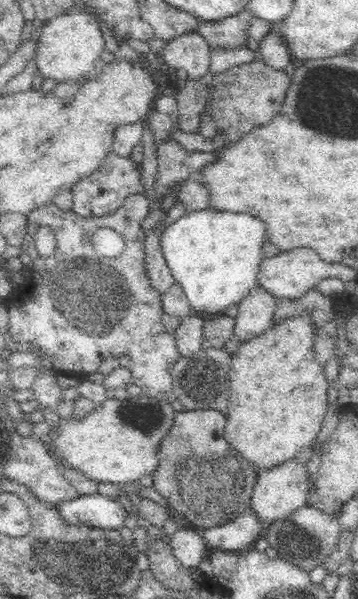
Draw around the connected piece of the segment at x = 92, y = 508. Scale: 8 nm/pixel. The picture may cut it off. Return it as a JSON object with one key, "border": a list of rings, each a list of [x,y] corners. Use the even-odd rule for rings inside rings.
{"border":[[[91,492],[57,505],[72,524],[87,524],[101,529],[117,530],[129,519],[119,499]]]}

